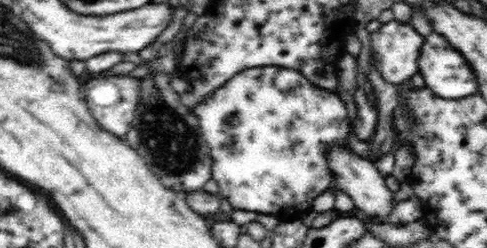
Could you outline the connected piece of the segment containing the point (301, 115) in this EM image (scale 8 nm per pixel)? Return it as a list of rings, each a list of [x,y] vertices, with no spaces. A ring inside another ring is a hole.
[[[276,65],[251,67],[237,73],[223,83],[223,87],[206,95],[192,112],[210,149],[212,178],[217,182],[218,193],[227,198],[233,210],[253,210],[281,219],[289,219],[291,209],[301,213],[301,207],[309,210],[317,195],[333,187],[324,147],[333,140],[347,139],[352,124],[339,96],[315,87],[300,71]]]

